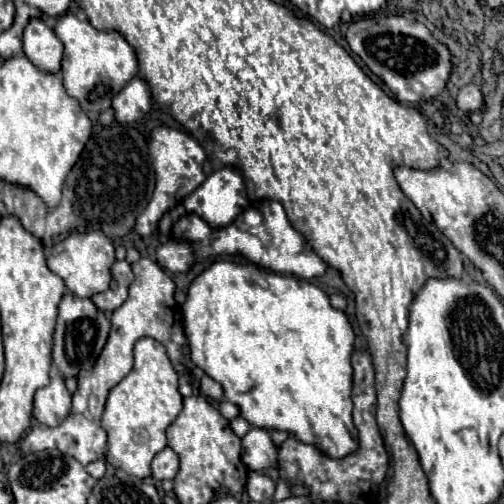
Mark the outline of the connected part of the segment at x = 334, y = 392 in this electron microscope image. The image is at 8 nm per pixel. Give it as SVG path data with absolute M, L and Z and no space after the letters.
M213 262L205 272L201 272L187 292L187 302L183 304L183 322L185 322L185 336L191 348L191 360L195 366L199 366L207 376L211 376L215 382L219 382L225 390L225 398L233 402L241 416L257 428L269 428L269 430L281 430L289 436L313 444L321 454L329 458L345 458L349 454L355 454L359 450L359 438L357 428L351 418L353 402L351 402L351 386L353 386L353 368L351 368L351 354L353 354L353 342L355 334L353 328L345 316L343 310L337 310L329 304L327 294L313 286L307 280L295 278L295 276L281 276L273 272L259 270L255 264L233 264L233 262Z

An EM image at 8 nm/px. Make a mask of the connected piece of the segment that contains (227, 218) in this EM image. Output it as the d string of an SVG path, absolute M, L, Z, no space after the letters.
M221 168L187 196L183 206L188 213L203 216L213 228L227 226L247 206L243 178L235 168Z

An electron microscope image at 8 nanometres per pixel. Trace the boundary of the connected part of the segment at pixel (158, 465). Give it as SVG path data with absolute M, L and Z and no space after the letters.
M163 448L151 462L151 472L155 480L165 480L165 478L175 478L179 470L179 456L173 448Z

